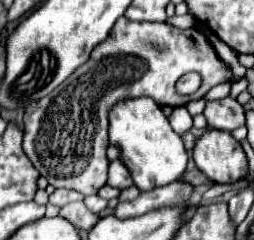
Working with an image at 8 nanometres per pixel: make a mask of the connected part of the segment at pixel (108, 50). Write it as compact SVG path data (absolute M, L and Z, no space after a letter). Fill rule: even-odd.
M120 17L114 29L110 31L108 39L94 47L86 65L78 67L62 85L58 85L58 89L54 89L54 93L26 107L22 149L26 157L32 161L32 165L38 169L38 173L46 177L52 187L64 187L64 189L80 191L84 195L94 195L102 185L106 185L108 163L110 163L106 157L106 149L110 145L108 115L116 103L124 99L134 99L134 97L152 97L160 107L162 105L178 107L178 105L186 105L190 101L202 99L214 85L230 81L230 79L232 79L232 73L226 71L216 51L212 49L212 45L202 33L182 31L168 23L136 23L136 21L128 21L126 17ZM188 71L198 71L202 75L202 87L194 95L178 95L174 85L178 77Z

